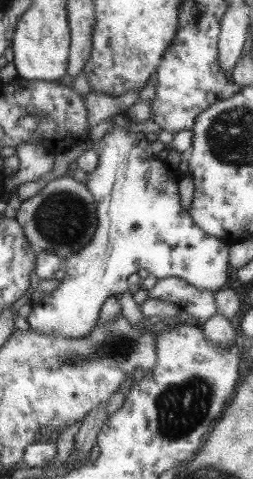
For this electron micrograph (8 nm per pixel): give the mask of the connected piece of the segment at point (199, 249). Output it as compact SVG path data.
M120 111L120 113L112 115L111 118L113 122L112 127L105 132L101 140L93 147L96 155L98 155L98 165L92 172L87 173L86 183L84 184L95 204L97 227L95 228L94 235L92 235L92 241L88 242L88 244L84 244L84 246L73 253L73 255L68 255L61 259L61 265L65 274L60 284L58 284L50 294L36 291L33 300L30 301L31 311L26 317L26 321L28 322L29 328L38 334L60 335L68 339L79 339L87 335L95 327L98 321L98 311L100 311L102 303L106 301L106 297L119 296L122 292L126 291L126 278L128 275L136 273L139 269L146 270L148 275L150 274L152 277L156 277L157 280L167 277L176 277L192 285L192 287L200 289L200 291L212 291L214 293L220 290L227 280L232 277L232 270L230 268L230 247L225 242L219 241L219 238L212 238L210 235L207 235L191 221L190 215L183 209L182 203L178 201L179 191L176 191L176 185L179 185L178 181L168 181L168 173L170 173L170 171L164 167L164 163L156 163L156 161L154 161L154 155L150 150L150 142L146 141L144 133L135 133L129 130L131 119L128 119L126 111Z

